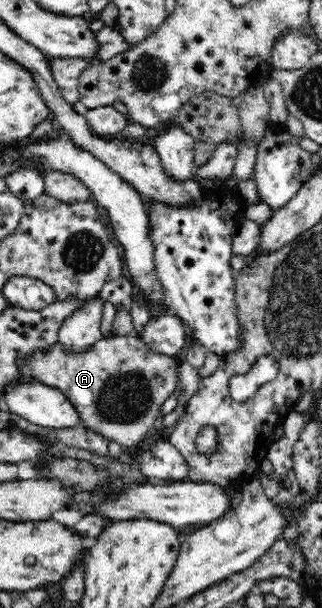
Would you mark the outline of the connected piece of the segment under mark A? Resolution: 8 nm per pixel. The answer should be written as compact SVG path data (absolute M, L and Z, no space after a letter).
M138 336L103 337L87 351L68 354L56 341L45 353L18 361L23 376L59 388L75 405L88 430L126 448L142 442L161 414L164 400L176 392L178 375L173 357L154 352Z

